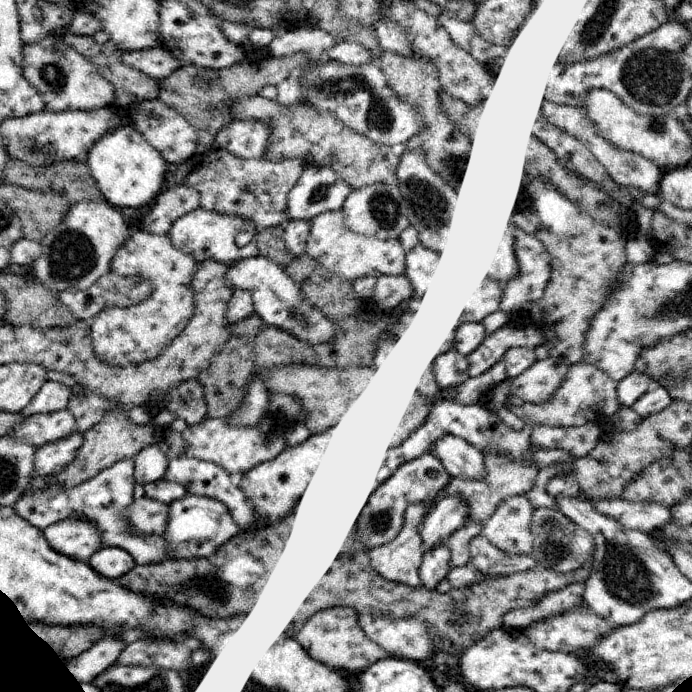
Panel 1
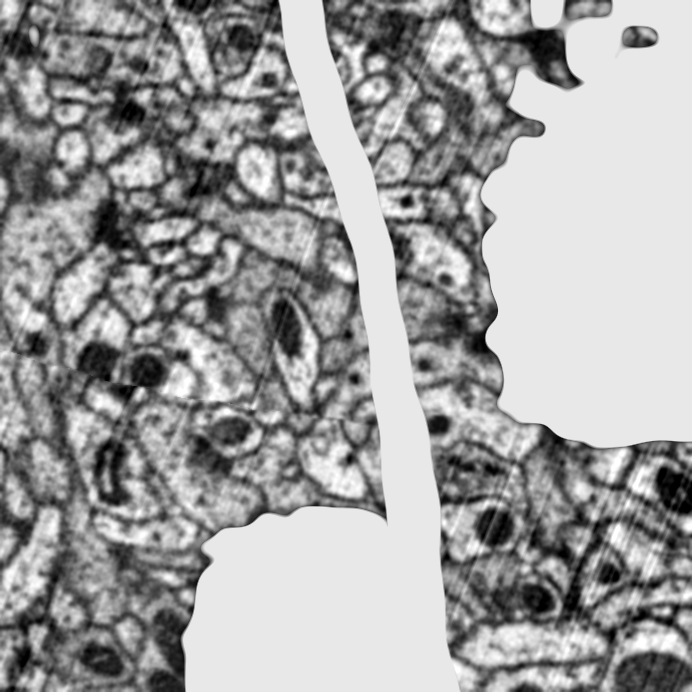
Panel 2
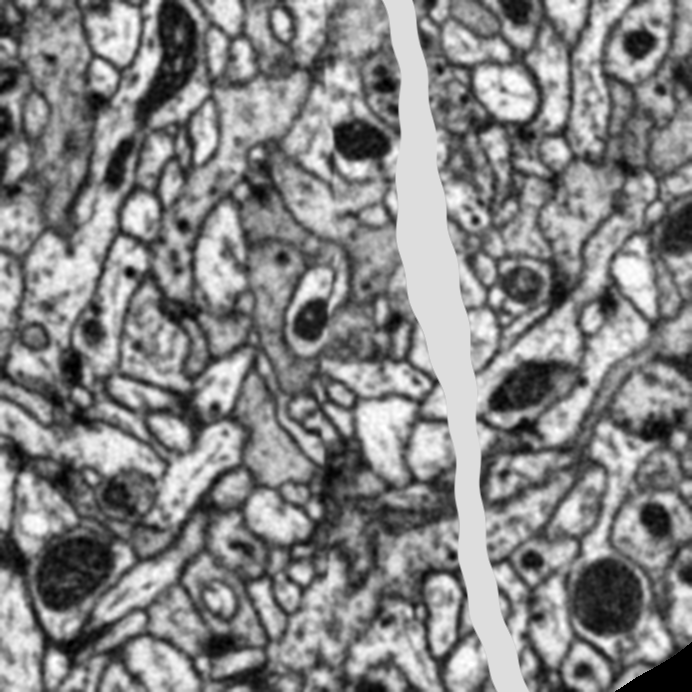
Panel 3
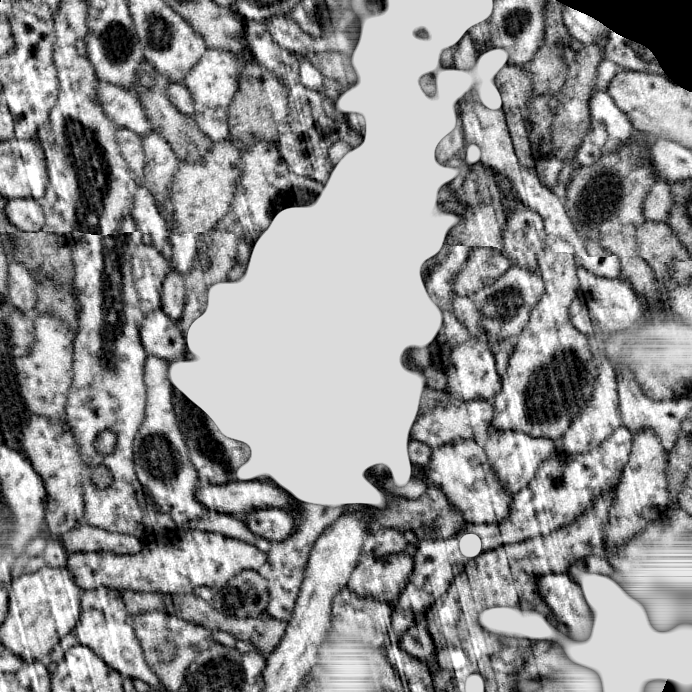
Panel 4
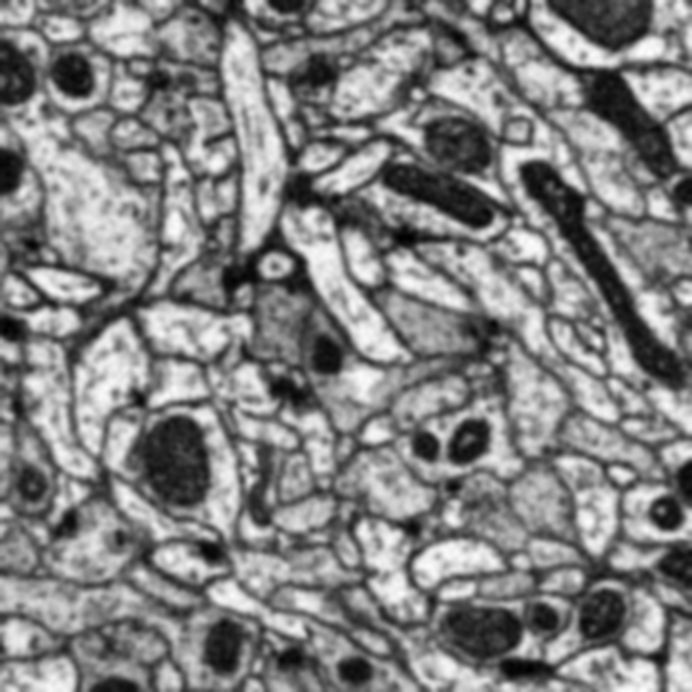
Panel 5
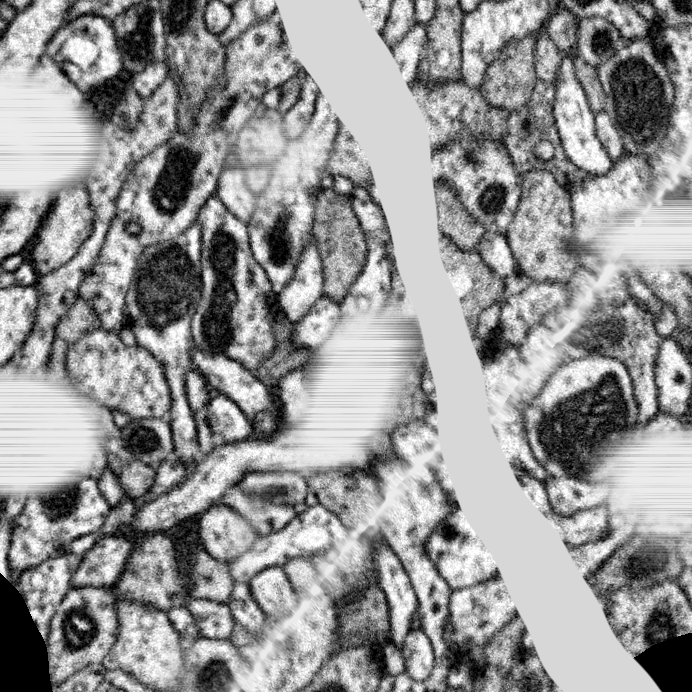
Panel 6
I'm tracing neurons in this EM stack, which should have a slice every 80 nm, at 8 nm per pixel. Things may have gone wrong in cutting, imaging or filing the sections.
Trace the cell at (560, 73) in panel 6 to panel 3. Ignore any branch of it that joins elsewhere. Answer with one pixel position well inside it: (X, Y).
(509, 91)

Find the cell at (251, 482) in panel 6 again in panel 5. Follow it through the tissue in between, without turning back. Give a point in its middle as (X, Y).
(223, 199)

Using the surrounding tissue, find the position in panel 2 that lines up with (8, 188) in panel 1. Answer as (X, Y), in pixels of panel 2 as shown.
(502, 614)

